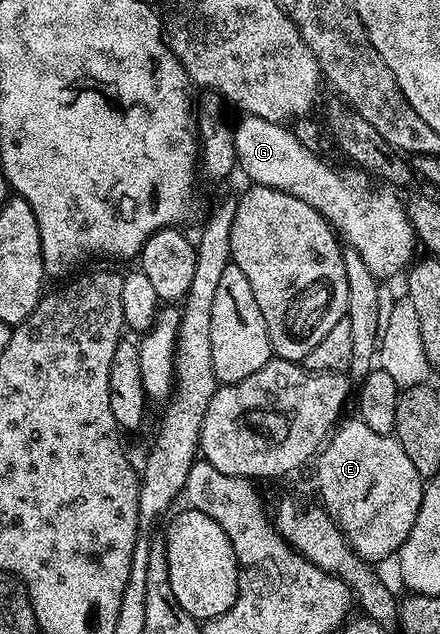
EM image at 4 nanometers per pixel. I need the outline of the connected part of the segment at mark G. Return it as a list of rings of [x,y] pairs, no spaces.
[[[243,115],[240,120],[240,123],[236,122],[233,127],[235,162],[238,170],[240,172],[243,170],[251,178],[252,184],[284,191],[305,201],[305,205],[320,211],[341,236],[342,242],[355,249],[365,261],[365,265],[369,265],[369,269],[375,275],[386,277],[386,275],[393,274],[394,271],[401,270],[400,272],[402,272],[416,258],[417,240],[407,216],[407,208],[404,200],[402,198],[399,200],[394,195],[396,192],[390,186],[380,185],[368,172],[362,169],[342,171],[339,167],[330,167],[331,163],[326,158],[314,155],[305,149],[305,146],[297,141],[293,131],[282,123],[270,123],[256,115]]]

